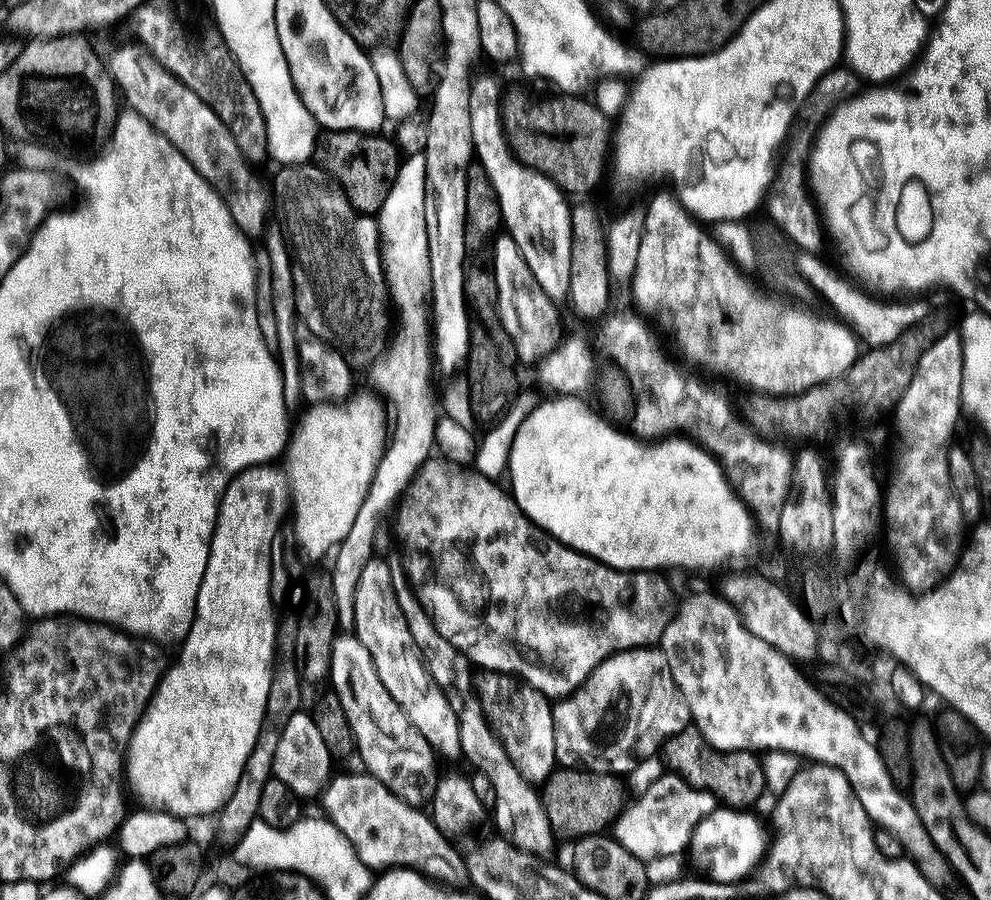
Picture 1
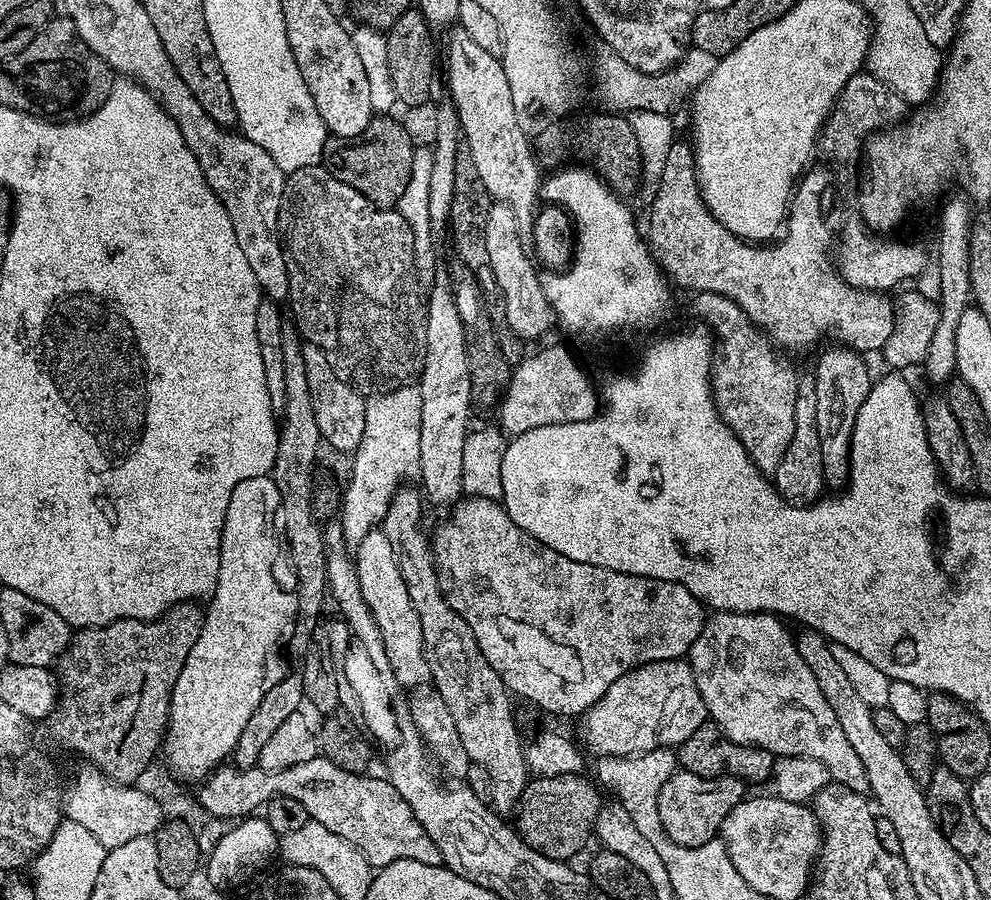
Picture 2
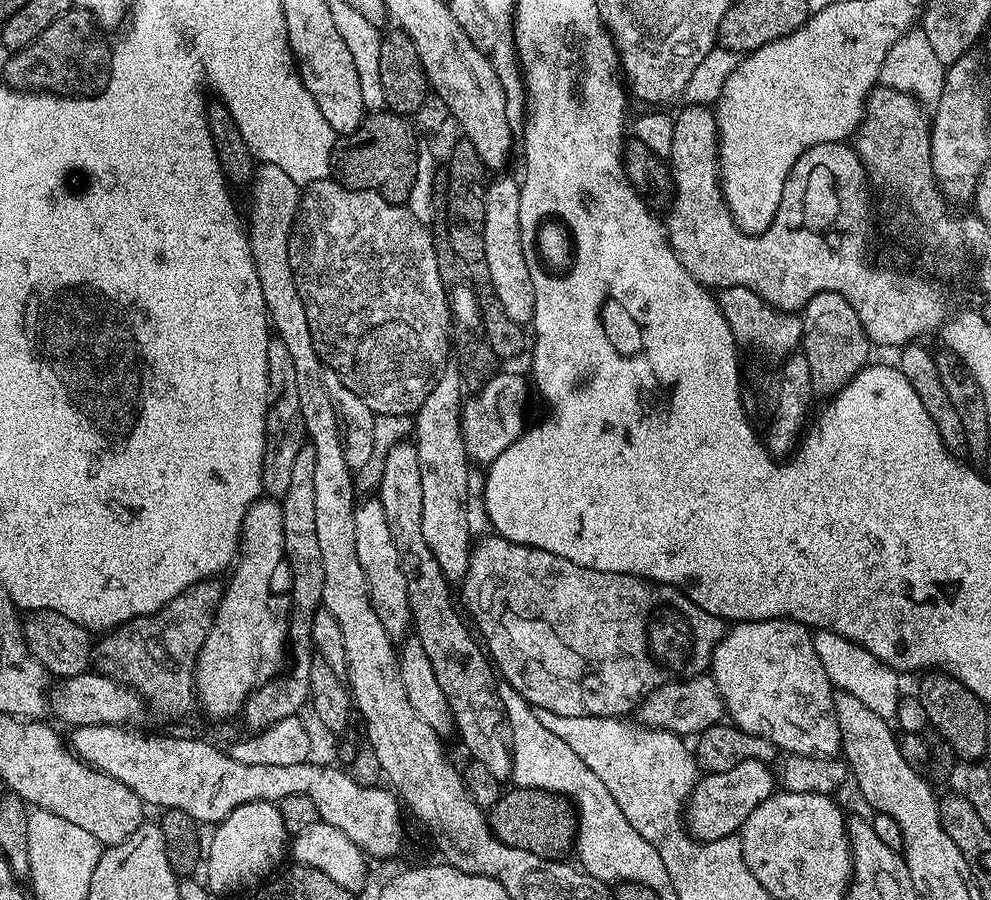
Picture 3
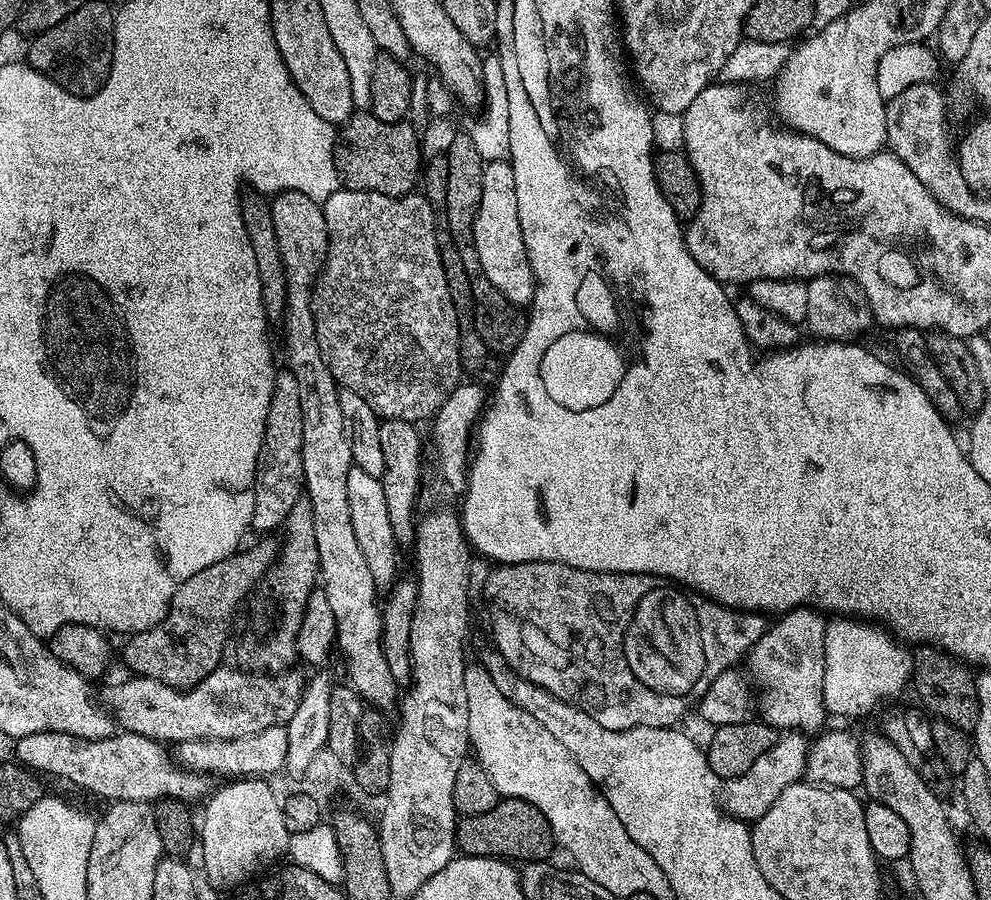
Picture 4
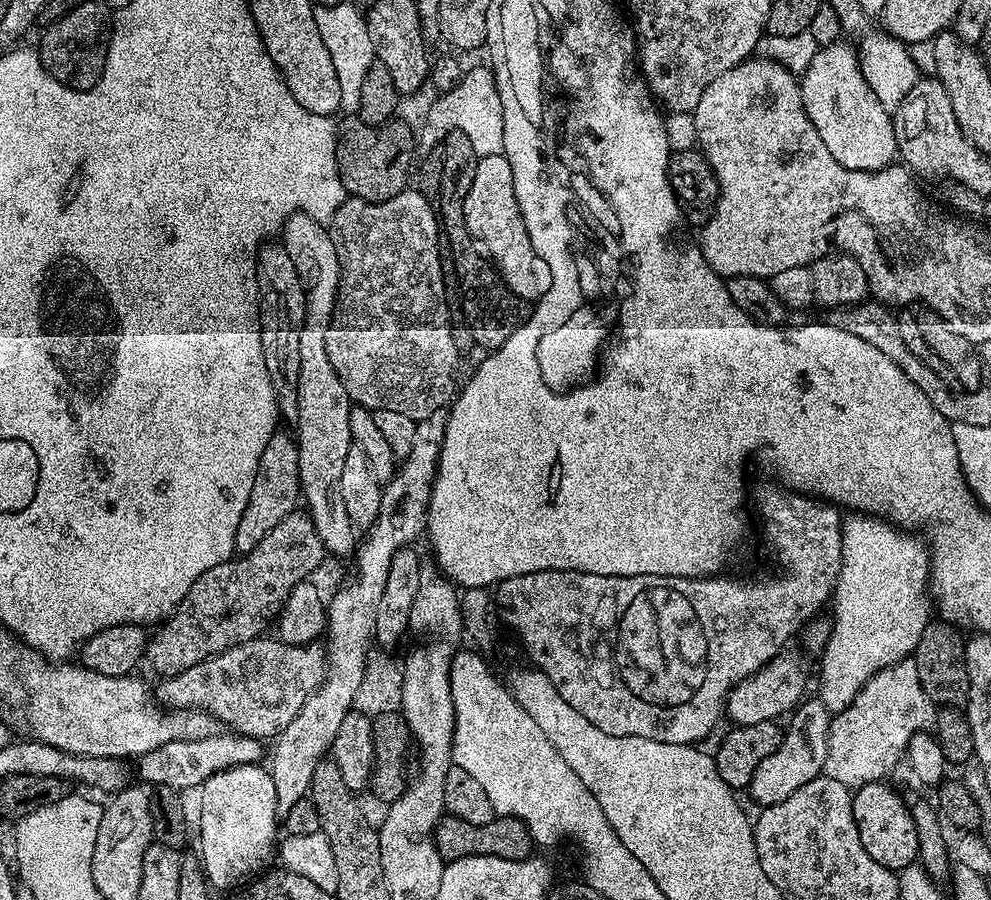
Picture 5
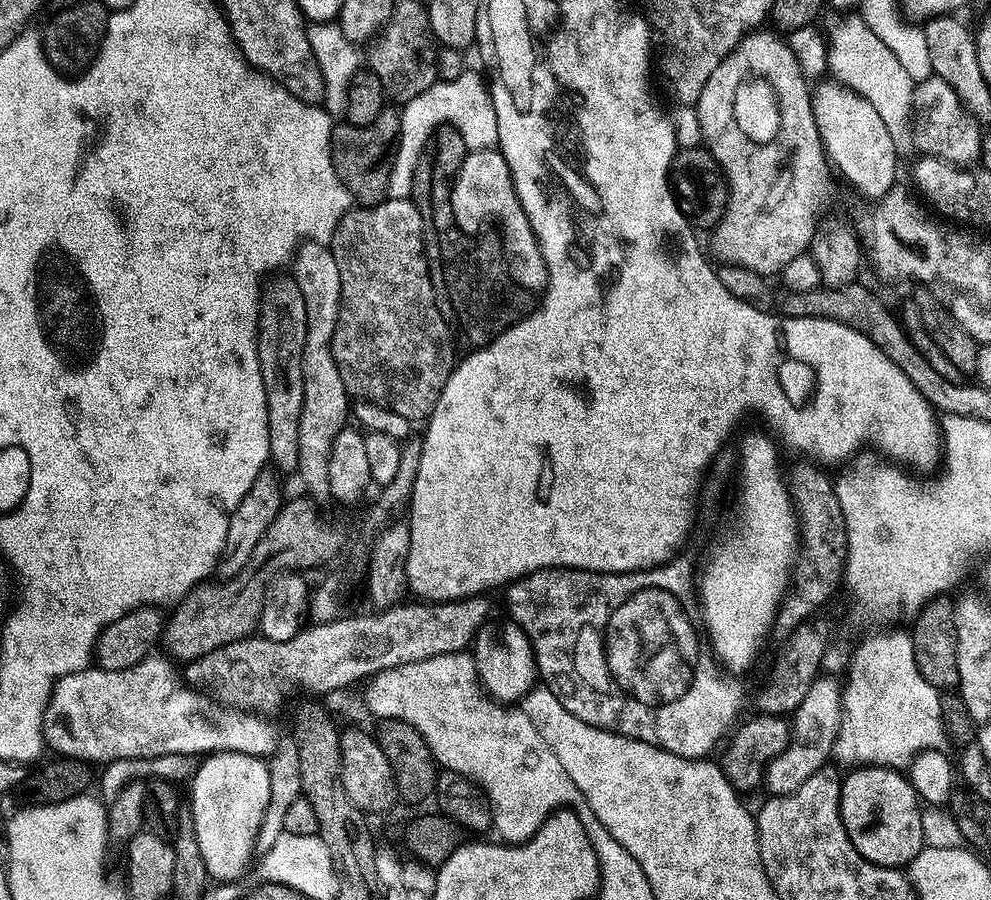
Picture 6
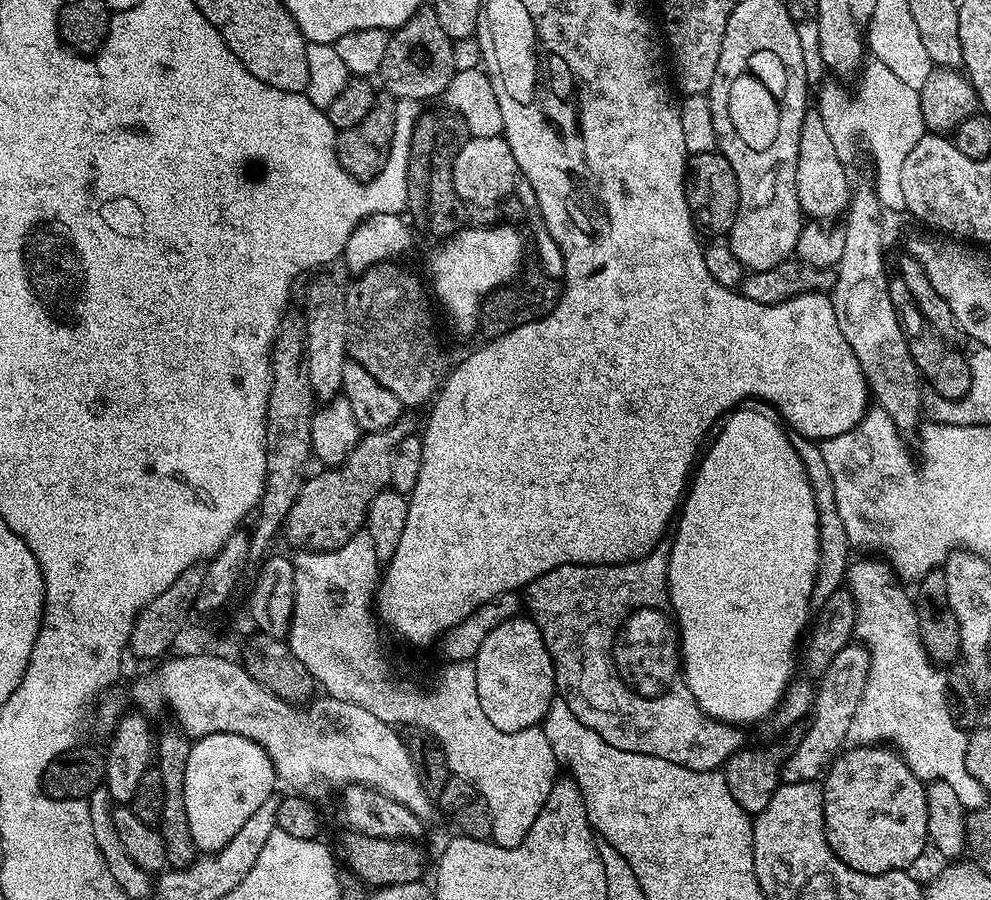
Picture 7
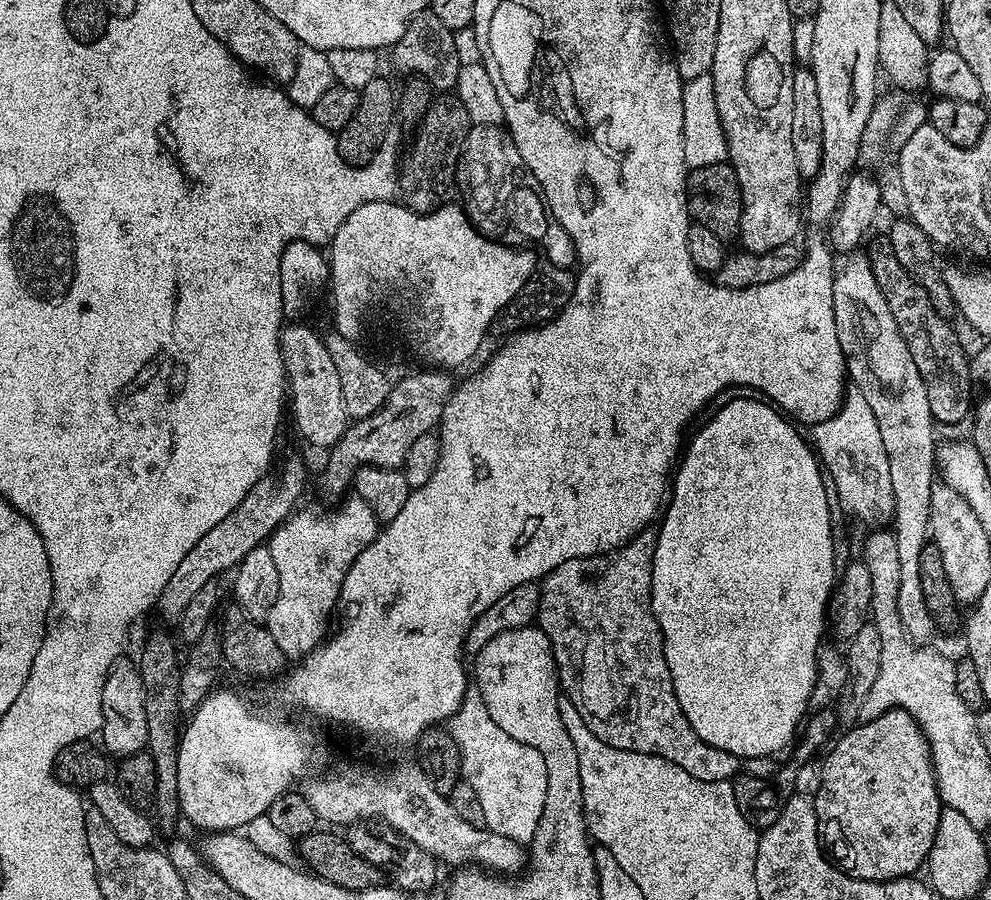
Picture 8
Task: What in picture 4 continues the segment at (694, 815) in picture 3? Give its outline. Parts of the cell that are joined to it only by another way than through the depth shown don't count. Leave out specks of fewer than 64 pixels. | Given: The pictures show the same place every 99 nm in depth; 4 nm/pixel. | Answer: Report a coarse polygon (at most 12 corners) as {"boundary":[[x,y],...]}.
{"boundary":[[785,731],[727,781],[727,815],[755,822],[805,779],[810,740]]}

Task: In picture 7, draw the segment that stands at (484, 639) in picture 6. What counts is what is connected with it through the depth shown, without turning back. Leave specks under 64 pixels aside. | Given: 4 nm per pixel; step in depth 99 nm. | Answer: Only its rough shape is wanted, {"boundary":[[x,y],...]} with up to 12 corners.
{"boundary":[[527,615],[478,646],[482,714],[503,732],[543,721],[557,695]]}

